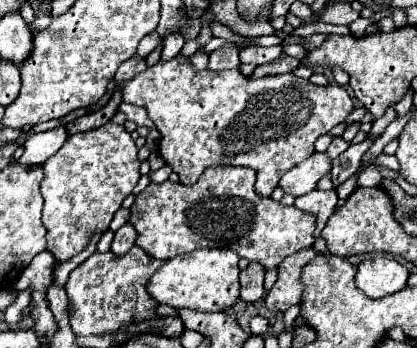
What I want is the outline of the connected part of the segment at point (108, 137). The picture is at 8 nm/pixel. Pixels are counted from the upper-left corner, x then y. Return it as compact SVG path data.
M106 122L96 130L68 136L62 148L42 164L42 170L42 222L48 230L48 250L58 262L66 262L88 244L94 232L108 230L114 212L140 178L140 160L138 148L124 126Z

